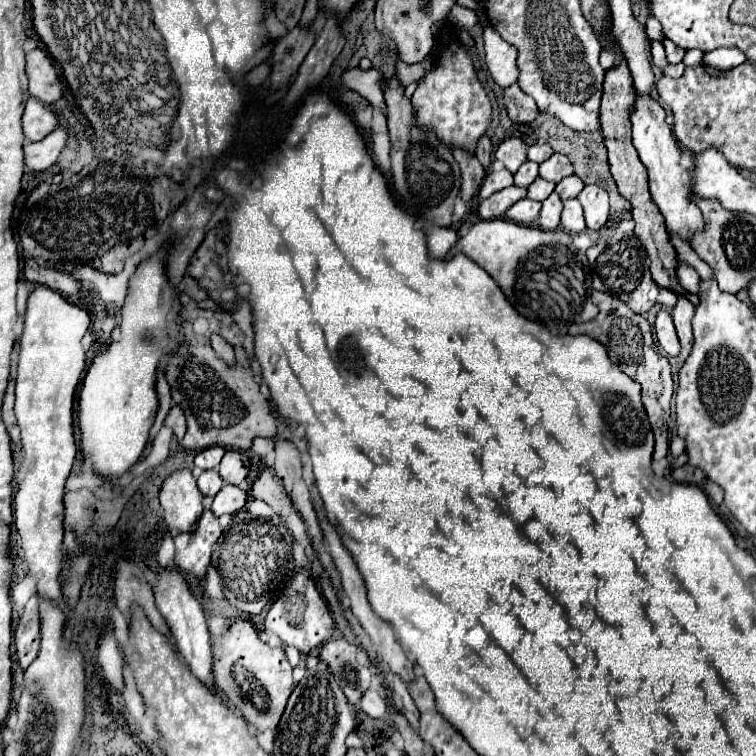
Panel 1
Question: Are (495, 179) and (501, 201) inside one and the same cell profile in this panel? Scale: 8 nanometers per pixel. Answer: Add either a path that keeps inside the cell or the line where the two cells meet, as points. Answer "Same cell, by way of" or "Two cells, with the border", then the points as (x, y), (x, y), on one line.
Two cells, with the border (478, 200), (489, 198), (490, 196), (492, 196), (492, 194), (500, 192), (500, 190), (504, 190), (504, 188), (508, 188), (508, 186), (514, 185)

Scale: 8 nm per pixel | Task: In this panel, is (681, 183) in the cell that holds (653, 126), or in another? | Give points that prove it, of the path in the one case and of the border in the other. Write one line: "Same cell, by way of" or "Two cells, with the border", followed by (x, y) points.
Same cell, by way of (664, 149)

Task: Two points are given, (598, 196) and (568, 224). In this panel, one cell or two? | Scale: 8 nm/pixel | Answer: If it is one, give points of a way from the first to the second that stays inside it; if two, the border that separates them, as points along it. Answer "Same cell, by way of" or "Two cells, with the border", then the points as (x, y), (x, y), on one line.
Two cells, with the border (577, 199), (580, 201), (580, 204), (582, 205), (588, 231)

